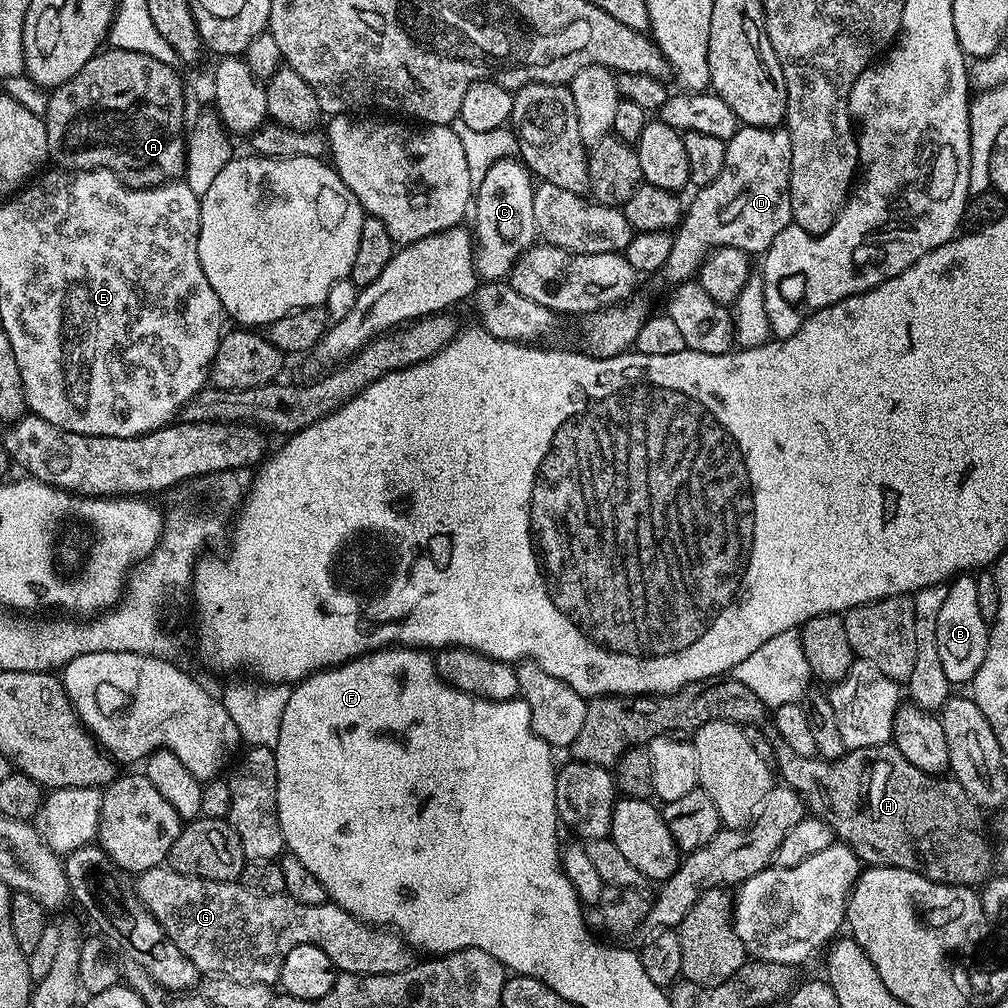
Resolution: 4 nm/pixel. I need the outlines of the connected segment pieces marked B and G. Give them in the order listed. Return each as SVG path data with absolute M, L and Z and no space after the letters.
M961 574L948 584L946 602L942 602L942 611L938 614L936 637L938 654L942 658L942 670L946 670L949 685L967 685L978 674L982 658L986 658L986 646L990 626L983 620L978 610L978 586L971 575Z
M161 866L139 873L135 877L136 896L146 906L149 914L160 923L162 930L172 939L174 946L194 962L204 976L225 976L234 982L254 982L275 985L280 978L282 962L294 946L309 944L318 946L330 958L332 967L341 973L353 972L359 976L390 974L406 970L413 963L414 956L409 945L395 931L380 926L365 924L357 916L351 916L345 908L331 902L306 906L291 900L286 894L265 896L245 888L239 882L227 884L178 874L173 868Z

